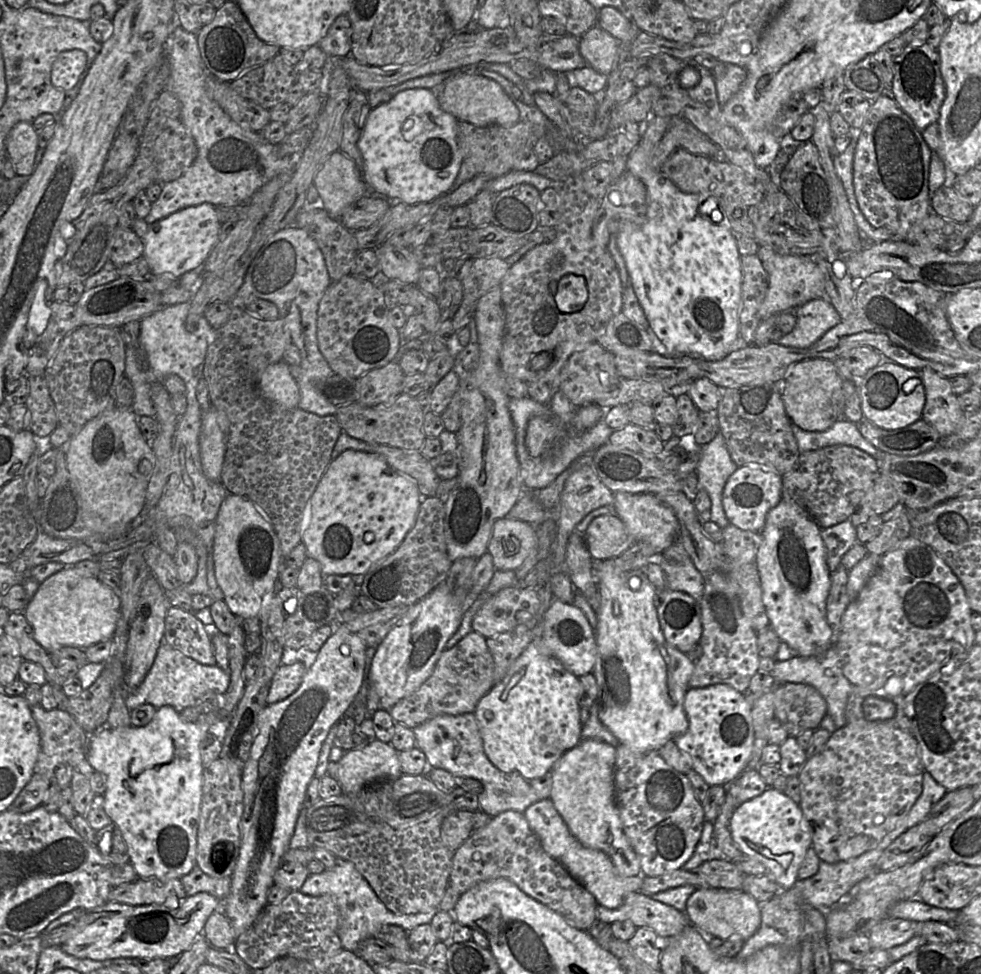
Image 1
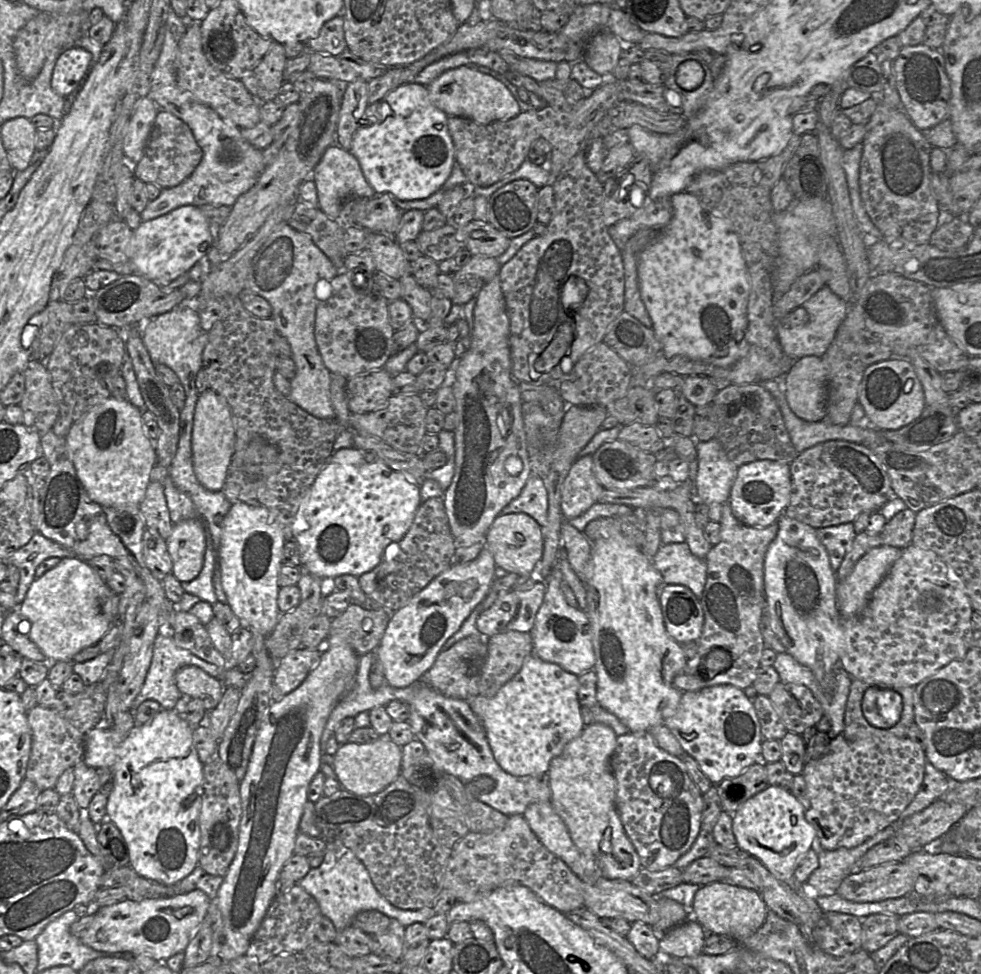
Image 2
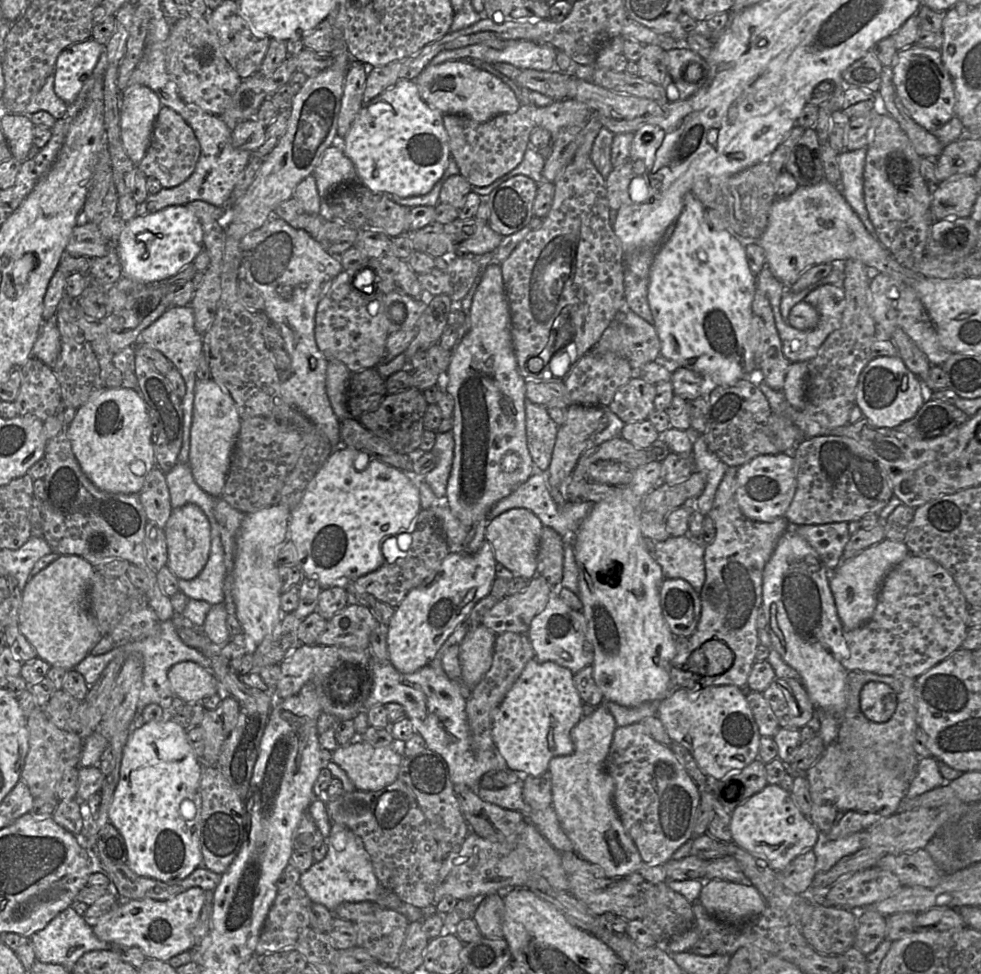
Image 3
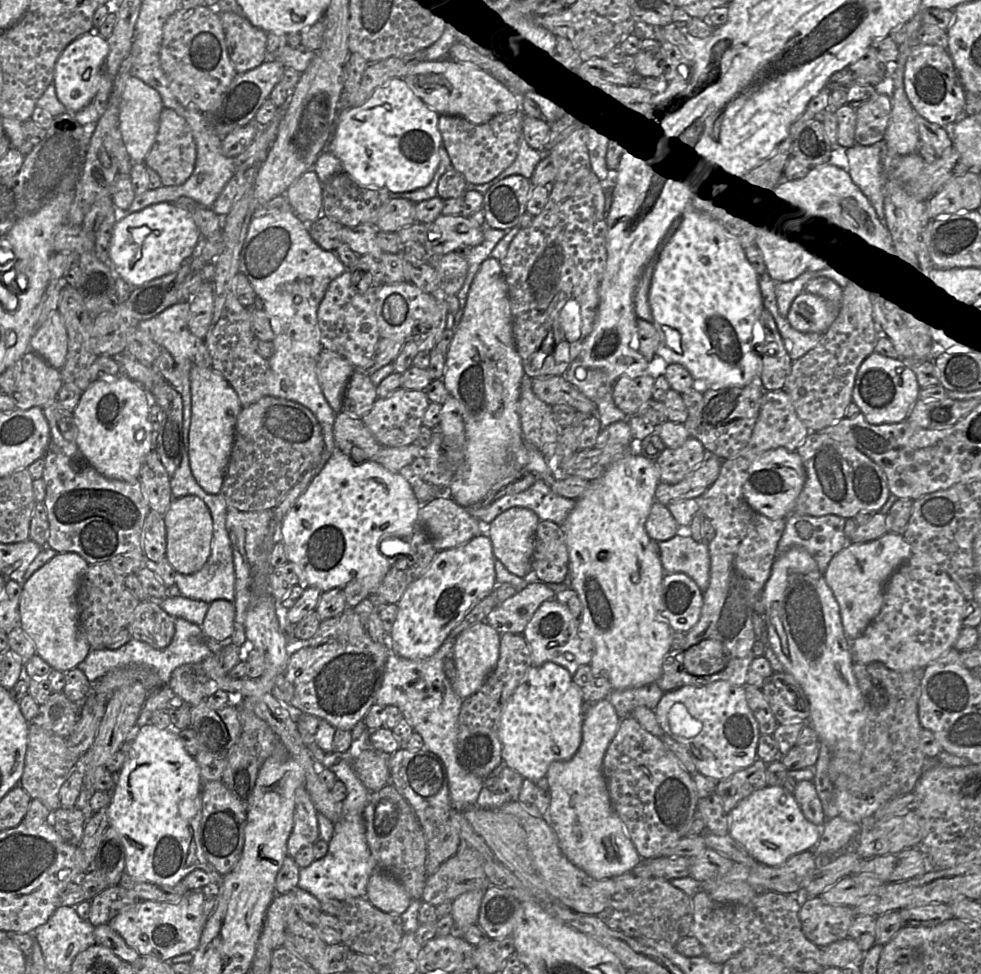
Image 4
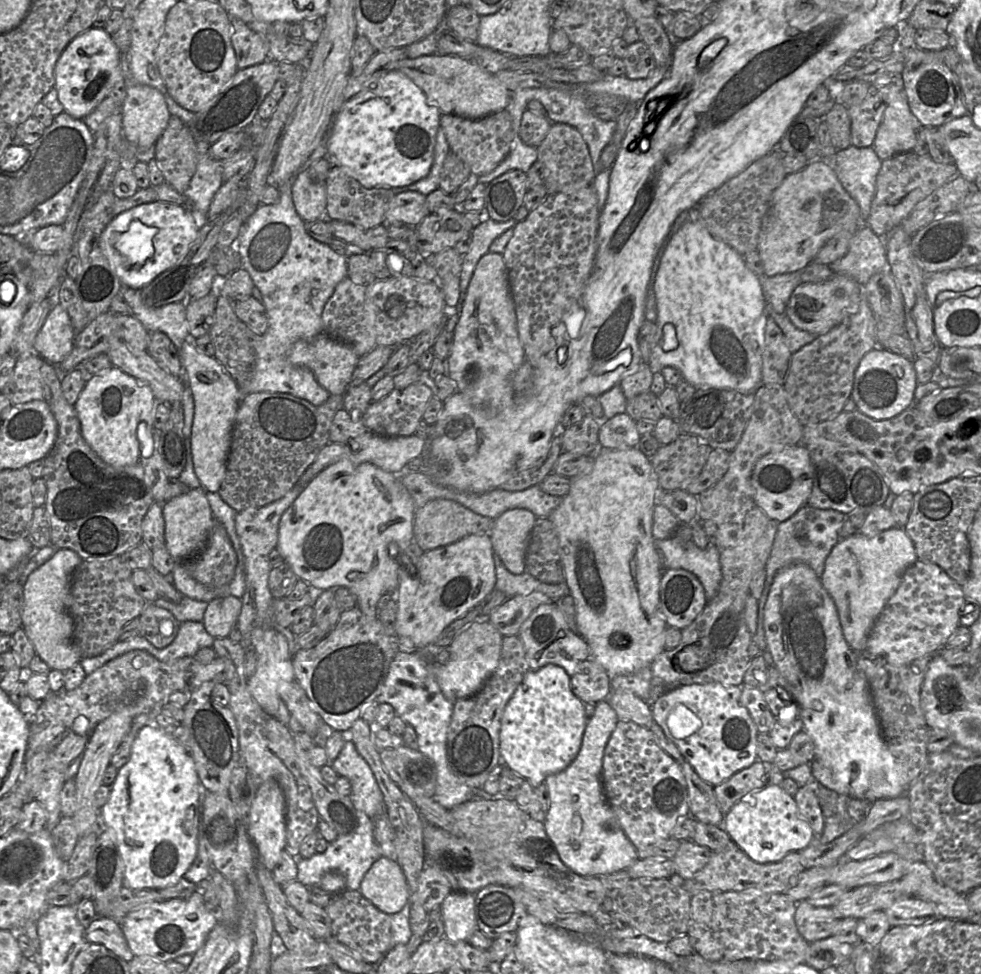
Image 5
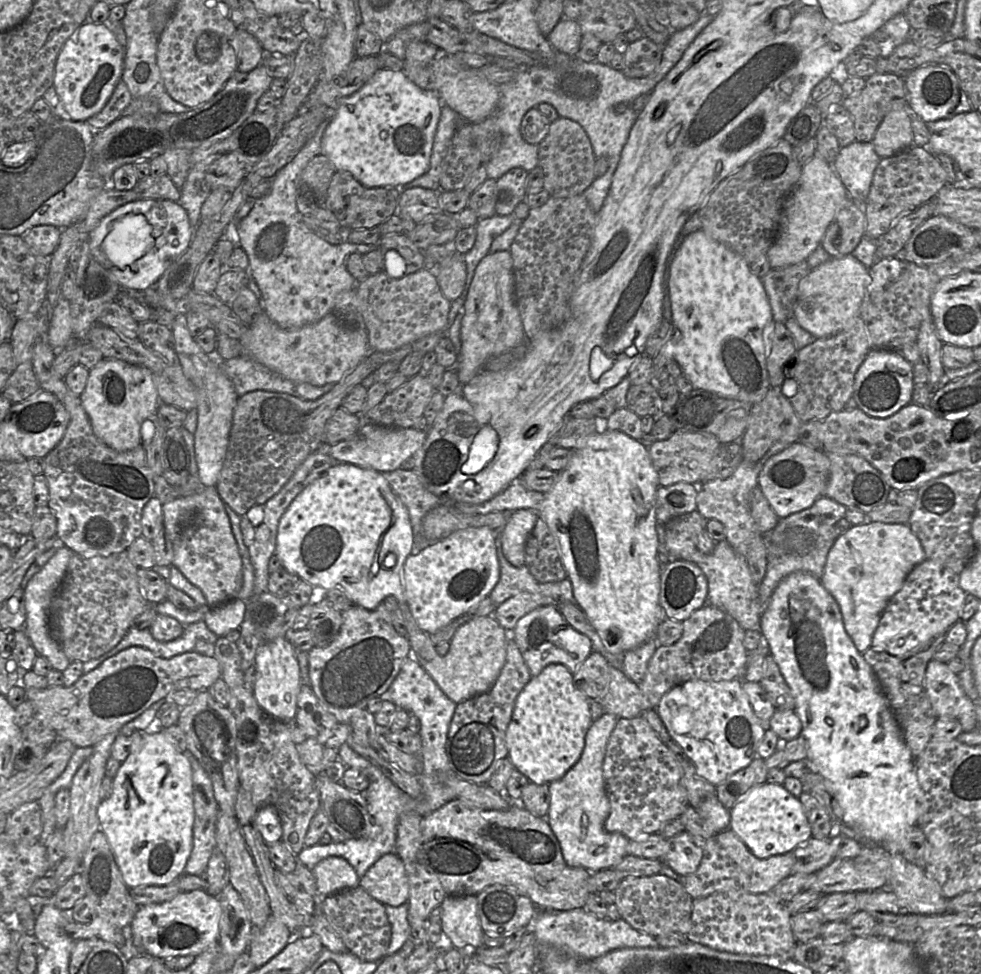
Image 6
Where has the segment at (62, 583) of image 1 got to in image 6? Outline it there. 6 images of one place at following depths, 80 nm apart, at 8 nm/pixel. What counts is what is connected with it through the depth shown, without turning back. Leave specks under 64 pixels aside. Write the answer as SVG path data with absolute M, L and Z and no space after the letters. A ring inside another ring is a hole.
M60 547L57 549L55 555L30 579L24 590L26 607L25 630L37 654L48 659L52 668L63 672L71 661L52 636L50 619L54 599L59 592L68 563L74 552L67 547Z

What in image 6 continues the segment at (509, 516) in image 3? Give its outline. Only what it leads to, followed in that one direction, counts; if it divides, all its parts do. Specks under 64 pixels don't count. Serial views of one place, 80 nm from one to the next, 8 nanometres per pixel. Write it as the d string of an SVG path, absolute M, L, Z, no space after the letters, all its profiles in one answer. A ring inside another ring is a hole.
M530 509L513 511L500 531L502 551L515 567L525 564L525 546L538 515Z

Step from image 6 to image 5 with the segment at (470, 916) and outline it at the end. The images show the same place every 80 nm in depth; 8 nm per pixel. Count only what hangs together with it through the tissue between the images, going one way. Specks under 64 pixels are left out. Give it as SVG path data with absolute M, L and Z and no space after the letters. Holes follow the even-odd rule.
M454 891L445 898L441 907L446 938L453 942L469 941L478 929L476 894Z

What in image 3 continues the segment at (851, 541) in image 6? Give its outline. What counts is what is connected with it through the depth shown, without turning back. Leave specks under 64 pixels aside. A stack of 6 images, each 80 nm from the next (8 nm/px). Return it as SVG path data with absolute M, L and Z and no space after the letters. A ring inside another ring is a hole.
M885 538L853 558L842 561L831 572L830 588L844 631L857 629L870 620L874 614L879 591L884 579L890 570L902 562L909 553L909 549L904 542Z

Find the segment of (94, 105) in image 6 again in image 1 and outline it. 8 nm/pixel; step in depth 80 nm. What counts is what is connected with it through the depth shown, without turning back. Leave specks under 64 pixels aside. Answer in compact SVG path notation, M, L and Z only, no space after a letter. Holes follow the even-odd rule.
M79 49L61 52L55 59L51 70L52 84L66 92L78 83L87 63L87 55Z

